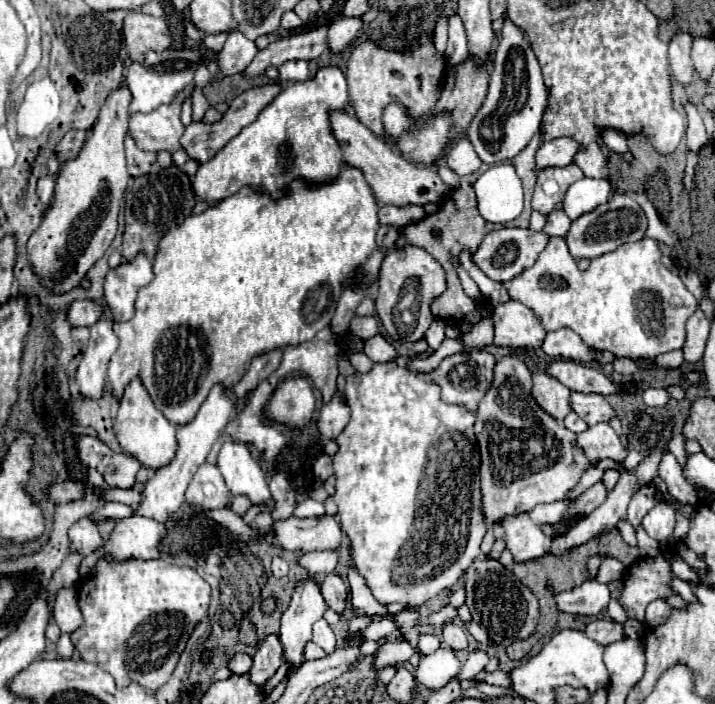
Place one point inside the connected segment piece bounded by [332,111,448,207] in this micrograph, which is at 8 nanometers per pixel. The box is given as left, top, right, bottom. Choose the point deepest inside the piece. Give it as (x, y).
(396, 182)

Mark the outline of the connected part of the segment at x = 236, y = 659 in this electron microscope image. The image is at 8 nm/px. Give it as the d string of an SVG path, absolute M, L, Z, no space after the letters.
M236 653L236 655L230 659L228 667L230 667L232 673L236 673L236 675L248 673L250 667L252 667L252 655L248 655L248 653Z

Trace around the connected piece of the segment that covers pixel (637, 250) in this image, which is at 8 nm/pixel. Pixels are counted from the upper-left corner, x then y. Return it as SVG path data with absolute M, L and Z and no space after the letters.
M552 237L536 263L504 285L510 299L532 307L532 311L544 319L548 331L570 327L592 349L608 349L616 357L654 359L662 353L682 349L686 339L684 325L696 311L696 297L678 275L666 269L656 243L658 241L650 237L624 243L592 259L590 267L580 271L568 253L566 241Z

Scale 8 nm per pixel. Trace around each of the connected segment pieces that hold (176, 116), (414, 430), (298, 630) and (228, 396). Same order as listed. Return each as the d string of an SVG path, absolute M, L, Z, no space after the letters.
M188 85L170 105L160 105L152 113L132 113L130 115L130 135L136 139L142 151L178 151L184 125L180 121L180 107L188 95L192 95L194 85Z
M394 361L388 363L374 363L368 373L352 373L346 377L344 387L344 401L350 407L350 423L338 435L338 453L332 457L334 461L334 477L336 477L336 493L334 501L338 505L340 523L350 537L352 547L352 561L358 573L366 579L374 599L382 605L388 603L402 603L402 605L422 605L424 601L436 597L446 587L456 585L456 581L464 575L470 563L480 555L480 543L486 533L486 519L482 513L482 491L480 491L480 449L474 437L474 423L476 415L470 413L462 405L448 405L440 399L440 387L434 381L426 381L420 375L408 371L406 367L396 365Z
M310 577L296 583L292 601L282 615L280 641L284 643L284 657L296 667L302 663L304 645L312 639L312 625L324 617L328 605L320 593L320 583Z
M214 385L210 395L206 397L206 401L200 405L198 415L190 423L176 427L176 441L178 441L176 457L166 467L156 469L154 475L148 479L142 505L140 505L140 509L134 511L136 515L148 515L152 519L164 519L166 521L172 513L178 511L178 507L184 503L184 491L186 491L192 475L206 461L214 441L220 437L220 433L230 423L230 419L234 415L234 407L236 407L236 403L232 397L232 389L226 389L224 385Z

